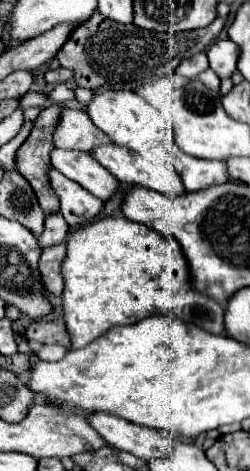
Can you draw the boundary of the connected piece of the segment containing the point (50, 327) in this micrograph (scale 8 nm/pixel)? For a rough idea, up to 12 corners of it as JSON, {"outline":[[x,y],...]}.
{"outline":[[61,320],[31,322],[23,338],[37,344],[71,342]]}

